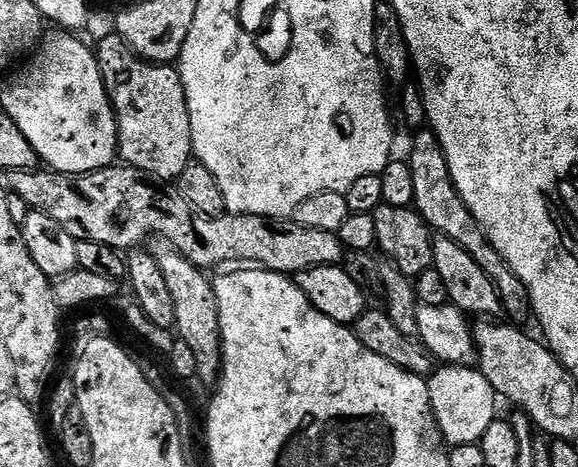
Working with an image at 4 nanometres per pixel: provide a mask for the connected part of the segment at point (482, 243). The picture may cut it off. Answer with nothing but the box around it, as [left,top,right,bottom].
[406,127,533,323]

